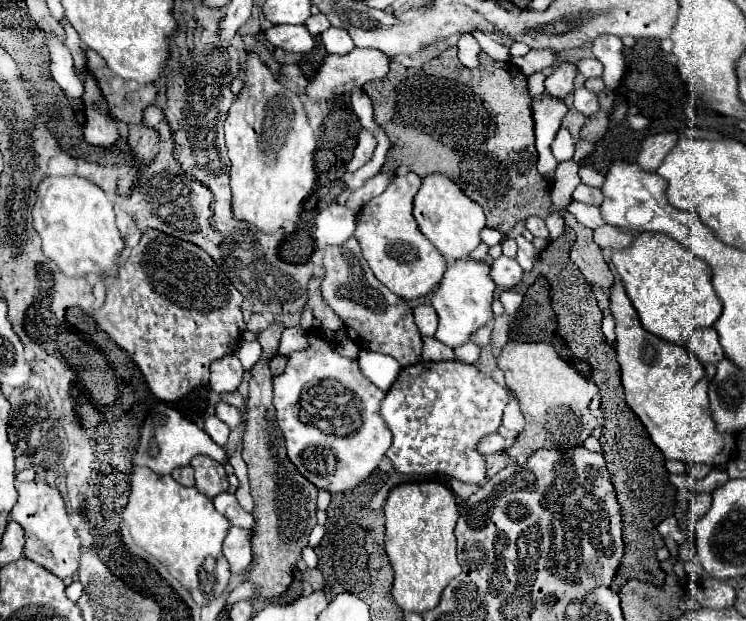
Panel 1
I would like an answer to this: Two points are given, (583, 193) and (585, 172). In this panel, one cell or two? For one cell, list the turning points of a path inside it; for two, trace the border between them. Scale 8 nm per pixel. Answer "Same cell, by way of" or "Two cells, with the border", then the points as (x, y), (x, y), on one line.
Two cells, with the border (581, 183), (586, 184), (587, 186), (592, 186), (601, 189)

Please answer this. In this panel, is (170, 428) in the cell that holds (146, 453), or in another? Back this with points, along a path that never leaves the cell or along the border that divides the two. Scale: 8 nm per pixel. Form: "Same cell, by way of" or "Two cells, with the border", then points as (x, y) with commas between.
Same cell, by way of (147, 432)

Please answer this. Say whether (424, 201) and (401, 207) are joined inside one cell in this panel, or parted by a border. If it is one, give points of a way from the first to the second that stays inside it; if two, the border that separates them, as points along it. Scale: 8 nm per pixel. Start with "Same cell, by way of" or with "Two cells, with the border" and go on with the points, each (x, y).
Two cells, with the border (422, 177), (421, 188), (419, 188), (413, 200), (412, 213), (421, 234), (449, 262)

